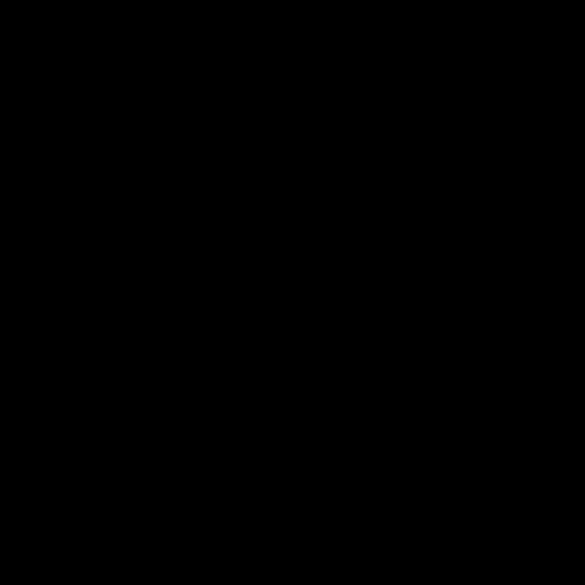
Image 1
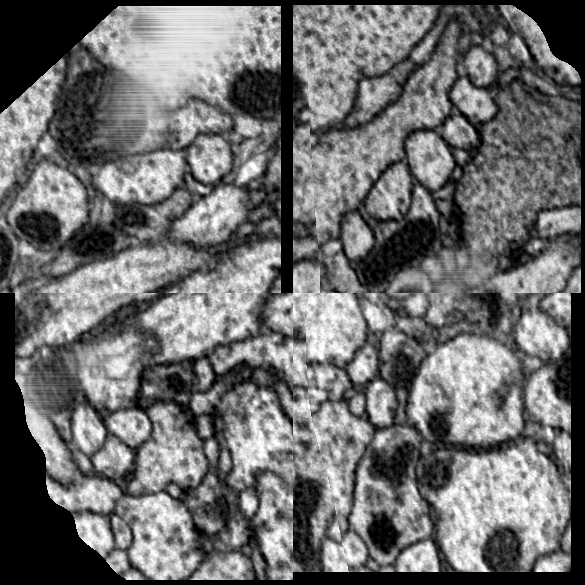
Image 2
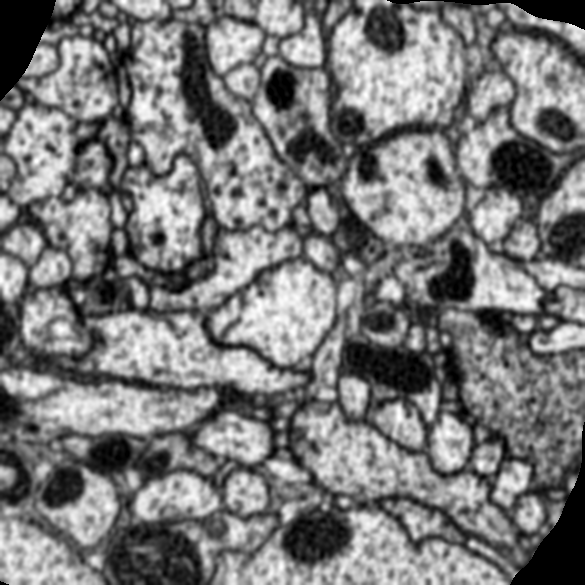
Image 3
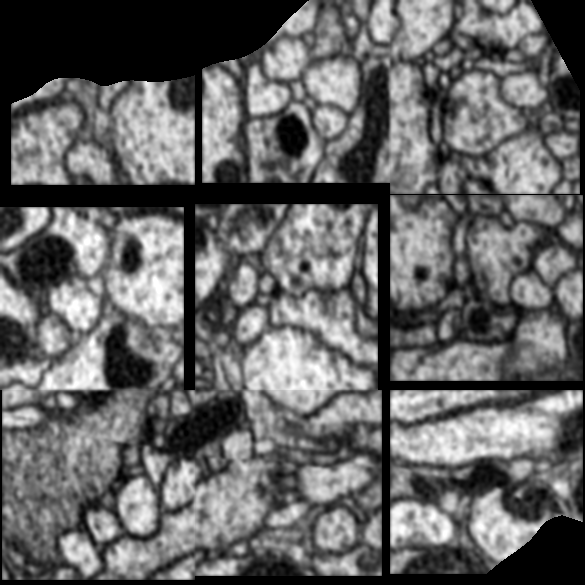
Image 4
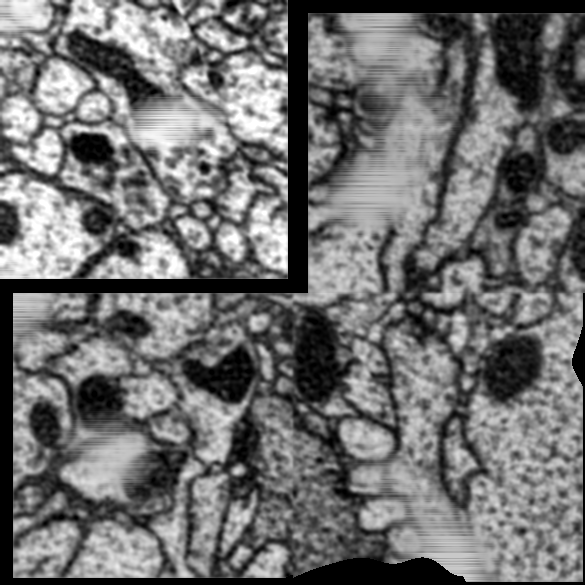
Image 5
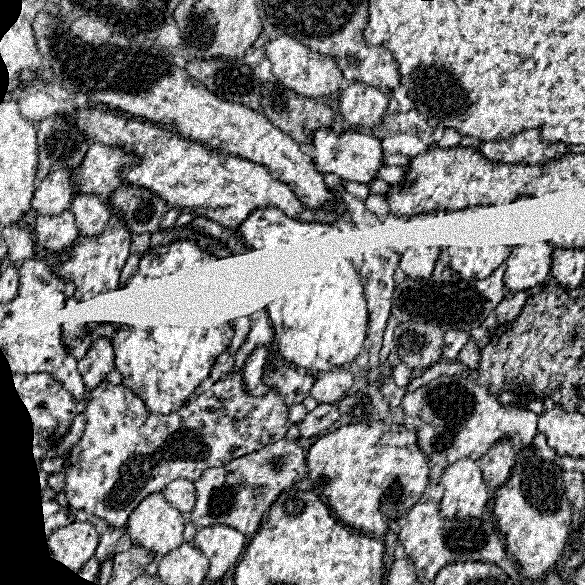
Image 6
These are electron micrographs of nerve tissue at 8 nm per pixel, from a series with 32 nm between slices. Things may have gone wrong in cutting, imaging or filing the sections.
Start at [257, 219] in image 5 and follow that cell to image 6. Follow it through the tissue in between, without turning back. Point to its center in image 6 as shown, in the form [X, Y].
[319, 318]

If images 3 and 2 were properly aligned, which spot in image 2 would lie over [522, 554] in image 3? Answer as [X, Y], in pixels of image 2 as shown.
[458, 29]

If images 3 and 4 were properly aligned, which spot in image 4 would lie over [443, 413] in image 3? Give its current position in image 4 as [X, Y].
[141, 476]

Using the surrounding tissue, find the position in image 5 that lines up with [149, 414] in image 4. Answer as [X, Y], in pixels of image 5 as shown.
[290, 400]

